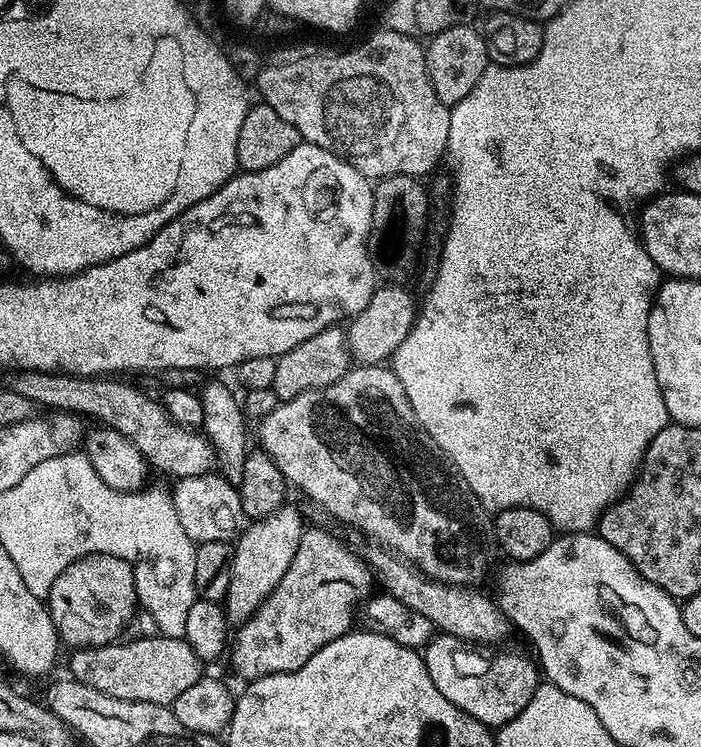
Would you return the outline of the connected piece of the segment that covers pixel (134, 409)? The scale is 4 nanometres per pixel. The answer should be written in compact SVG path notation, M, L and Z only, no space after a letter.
M16 374L10 388L23 398L34 401L41 409L52 408L53 413L70 412L74 416L87 418L89 421L97 420L97 425L116 432L119 436L131 442L135 448L144 455L144 461L149 469L161 472L164 476L172 476L173 481L194 478L195 476L209 475L217 467L216 449L208 437L196 430L189 430L176 424L166 414L163 403L159 399L151 400L144 392L139 392L132 384L123 384L120 378L83 378L81 376L66 376L63 374Z

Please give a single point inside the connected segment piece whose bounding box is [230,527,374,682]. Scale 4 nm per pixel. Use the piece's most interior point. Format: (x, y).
(318, 597)

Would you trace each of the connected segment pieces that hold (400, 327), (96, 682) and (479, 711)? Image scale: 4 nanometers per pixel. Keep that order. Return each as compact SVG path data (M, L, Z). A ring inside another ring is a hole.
M377 287L370 302L366 302L366 310L362 310L347 321L348 354L357 365L374 364L380 366L391 361L398 346L402 346L402 342L410 334L418 315L418 300L415 300L404 288L407 287Z
M151 635L144 636L141 640L125 639L101 648L73 651L72 661L68 664L72 671L69 672L71 679L80 684L89 684L91 688L110 698L171 706L178 694L184 693L189 686L194 686L194 682L202 679L202 661L183 639Z
M436 634L422 652L426 670L430 670L430 682L438 686L442 698L446 698L446 702L454 702L458 710L470 714L470 718L482 722L490 730L499 730L502 725L509 724L511 720L518 718L518 714L526 710L526 702L534 698L536 689L542 680L537 665L531 659L528 661L522 653L498 651L502 650L485 650L483 647L473 646L456 637Z

